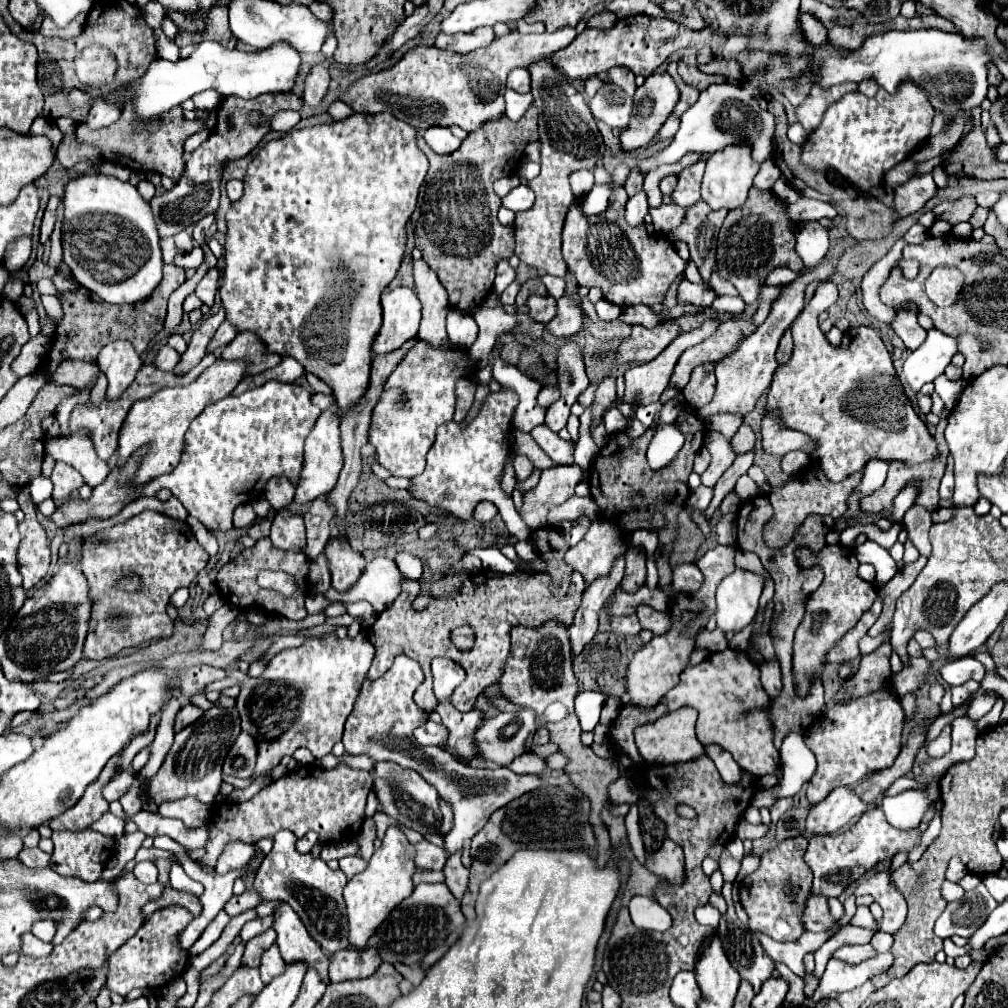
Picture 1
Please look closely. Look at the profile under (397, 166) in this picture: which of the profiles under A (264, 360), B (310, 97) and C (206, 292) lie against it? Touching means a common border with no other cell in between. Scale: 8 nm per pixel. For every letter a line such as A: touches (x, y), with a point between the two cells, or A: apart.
A: touches (262, 341)
B: apart
C: touches (219, 281)

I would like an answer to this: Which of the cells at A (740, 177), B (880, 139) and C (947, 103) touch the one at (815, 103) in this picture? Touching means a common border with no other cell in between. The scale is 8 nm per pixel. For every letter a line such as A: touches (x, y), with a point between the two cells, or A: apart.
A: apart
B: touches (828, 107)
C: touches (835, 84)

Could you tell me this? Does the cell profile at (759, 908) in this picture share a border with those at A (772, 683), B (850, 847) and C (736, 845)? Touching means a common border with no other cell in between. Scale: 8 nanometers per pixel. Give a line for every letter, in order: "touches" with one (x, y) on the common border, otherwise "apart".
A: apart
B: touches (808, 867)
C: apart

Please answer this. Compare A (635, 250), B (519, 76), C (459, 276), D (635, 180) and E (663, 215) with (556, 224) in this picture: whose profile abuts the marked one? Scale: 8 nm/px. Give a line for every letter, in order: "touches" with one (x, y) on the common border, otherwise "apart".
A: touches (561, 238)
B: touches (530, 78)
C: touches (537, 121)
D: apart
E: apart

